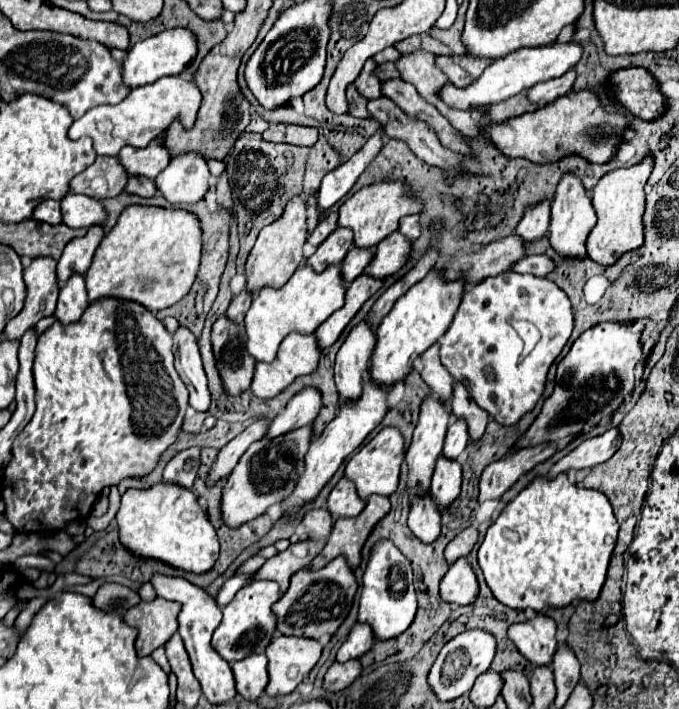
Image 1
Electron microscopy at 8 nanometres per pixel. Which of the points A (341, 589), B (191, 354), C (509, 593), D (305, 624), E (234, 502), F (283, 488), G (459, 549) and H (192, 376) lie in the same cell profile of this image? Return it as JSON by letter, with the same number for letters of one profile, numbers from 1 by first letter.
{"A":1,"B":2,"C":3,"D":1,"E":4,"F":4,"G":5,"H":2}

